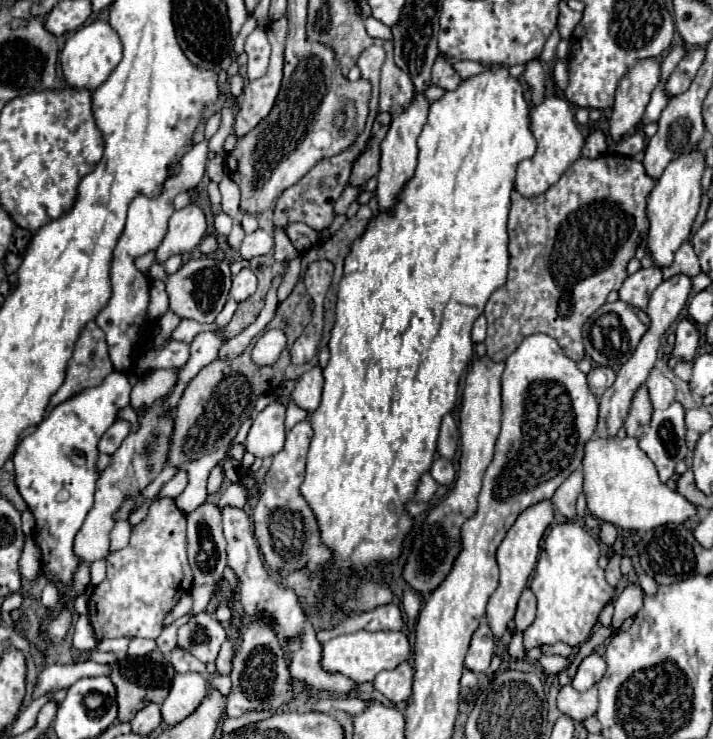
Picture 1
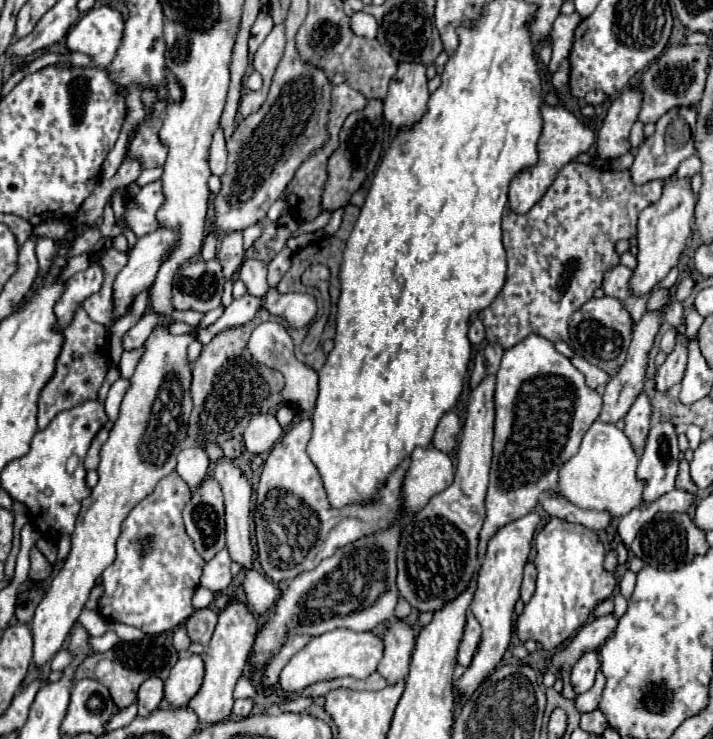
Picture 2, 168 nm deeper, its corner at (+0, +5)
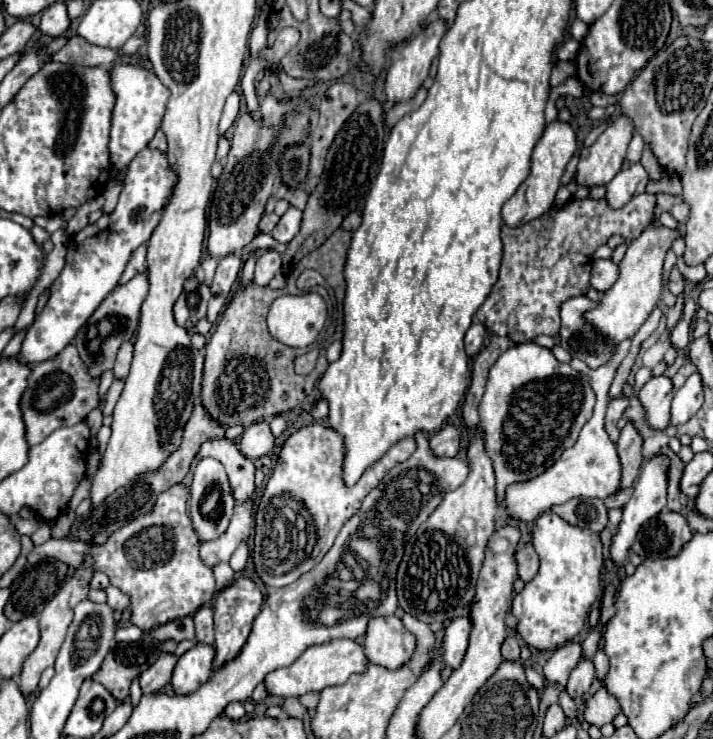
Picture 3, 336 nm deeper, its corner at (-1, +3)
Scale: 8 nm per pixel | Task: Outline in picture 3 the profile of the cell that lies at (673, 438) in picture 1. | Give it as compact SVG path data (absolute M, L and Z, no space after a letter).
M656 455L652 457L652 461L644 467L644 471L640 473L636 485L634 485L634 493L630 497L630 501L624 505L624 515L622 515L622 521L616 529L616 533L612 535L612 543L610 543L610 557L614 561L616 567L622 567L626 561L628 561L628 551L636 539L636 533L638 529L654 515L658 515L664 507L666 507L666 487L668 487L668 477L666 477L666 471L668 471L668 457L664 455Z

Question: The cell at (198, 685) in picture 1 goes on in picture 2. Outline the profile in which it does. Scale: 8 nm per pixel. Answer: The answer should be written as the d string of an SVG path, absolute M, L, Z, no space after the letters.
M199 655L181 657L165 681L165 699L173 709L185 707L203 683L203 659Z

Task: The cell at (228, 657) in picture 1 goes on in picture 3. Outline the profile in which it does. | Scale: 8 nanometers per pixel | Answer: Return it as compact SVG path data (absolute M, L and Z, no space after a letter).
M238 577L234 579L232 585L216 593L216 599L214 599L214 625L216 625L214 667L220 667L220 663L226 663L228 659L234 659L240 653L240 647L244 647L250 635L252 619L260 613L260 607L262 607L262 593L256 587L256 583L250 581L248 577Z

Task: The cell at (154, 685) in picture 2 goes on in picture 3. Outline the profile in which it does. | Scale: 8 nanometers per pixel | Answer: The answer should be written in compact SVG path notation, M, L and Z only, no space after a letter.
M160 653L160 657L140 675L140 687L144 693L160 691L172 677L172 669L176 665L176 655Z

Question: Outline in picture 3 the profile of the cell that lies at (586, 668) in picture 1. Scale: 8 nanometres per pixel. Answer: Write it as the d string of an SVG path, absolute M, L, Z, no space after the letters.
M582 659L574 667L574 671L570 673L570 679L568 679L568 685L566 685L566 693L572 699L580 699L584 693L588 693L592 681L594 681L594 665L592 665L590 659Z

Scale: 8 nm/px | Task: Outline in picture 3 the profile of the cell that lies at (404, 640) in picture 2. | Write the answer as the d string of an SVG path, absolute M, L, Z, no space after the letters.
M374 617L368 623L362 647L368 661L388 669L396 669L410 661L416 639L404 629L398 617Z

